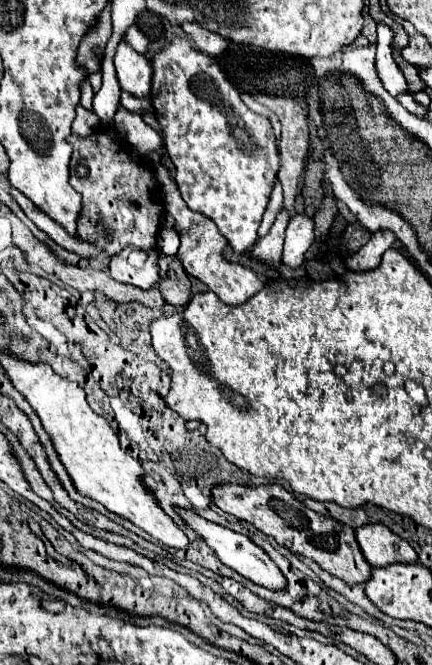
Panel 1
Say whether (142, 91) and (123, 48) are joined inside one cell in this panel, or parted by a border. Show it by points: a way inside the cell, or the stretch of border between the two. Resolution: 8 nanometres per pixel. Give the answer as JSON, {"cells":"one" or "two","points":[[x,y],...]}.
{"cells":"one","points":[[139,86]]}

